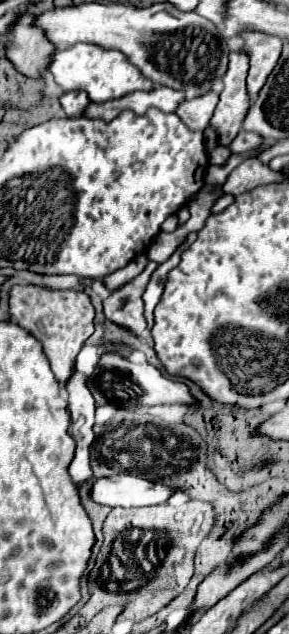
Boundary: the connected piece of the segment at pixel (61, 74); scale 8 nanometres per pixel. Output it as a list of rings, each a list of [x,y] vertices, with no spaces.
[[[73,45],[63,51],[55,51],[49,63],[49,73],[63,91],[85,91],[93,103],[105,103],[125,97],[135,91],[151,91],[153,83],[145,79],[119,51],[105,51],[93,45]]]

